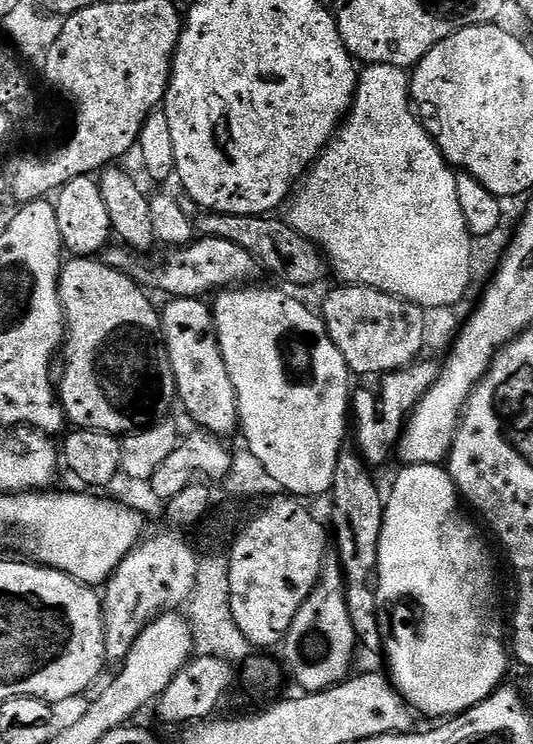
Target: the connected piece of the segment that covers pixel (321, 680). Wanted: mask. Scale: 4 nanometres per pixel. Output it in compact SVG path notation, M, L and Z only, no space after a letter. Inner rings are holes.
M325 563L320 571L320 583L298 610L288 633L284 635L282 649L288 672L305 693L325 692L333 684L342 684L353 671L352 659L358 653L350 610L346 606L344 573L339 563ZM349 671L349 672L348 672Z

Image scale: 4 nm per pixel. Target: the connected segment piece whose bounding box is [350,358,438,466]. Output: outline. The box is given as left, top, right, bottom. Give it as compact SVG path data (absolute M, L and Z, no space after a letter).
M427 358L421 359L419 362L412 364L409 368L402 368L399 372L390 372L383 377L384 385L380 388L380 397L377 398L372 392L360 392L351 397L350 412L354 417L354 432L356 428L355 447L361 456L368 461L369 465L384 464L388 460L388 455L393 455L394 449L399 445L400 436L404 433L404 426L412 411L416 408L416 404L430 390L430 386L434 386L438 375L437 365L432 365Z

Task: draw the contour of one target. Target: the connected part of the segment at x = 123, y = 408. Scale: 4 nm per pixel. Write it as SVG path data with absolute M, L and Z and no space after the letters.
M72 258L69 261L60 270L66 343L62 349L64 373L58 376L58 395L67 423L123 438L167 421L172 407L178 404L176 379L170 366L168 345L164 343L161 313L148 301L149 293L129 273L114 270L103 259Z

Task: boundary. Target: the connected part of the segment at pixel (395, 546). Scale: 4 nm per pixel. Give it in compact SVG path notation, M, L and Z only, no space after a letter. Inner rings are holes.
M410 464L399 469L396 481L392 484L392 497L387 497L384 505L384 525L382 538L378 546L378 590L380 610L386 621L383 655L388 655L387 675L400 696L408 703L413 713L424 716L451 718L478 706L485 698L491 696L497 688L505 683L504 675L508 672L510 648L506 643L506 620L500 617L500 600L496 597L496 564L492 561L492 552L484 541L484 536L464 517L460 493L456 491L450 474L439 464Z

